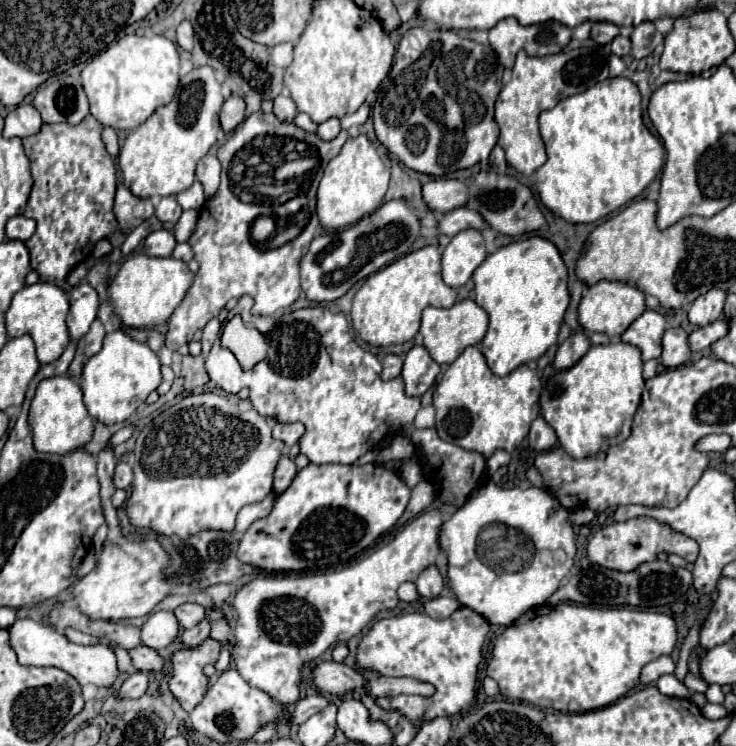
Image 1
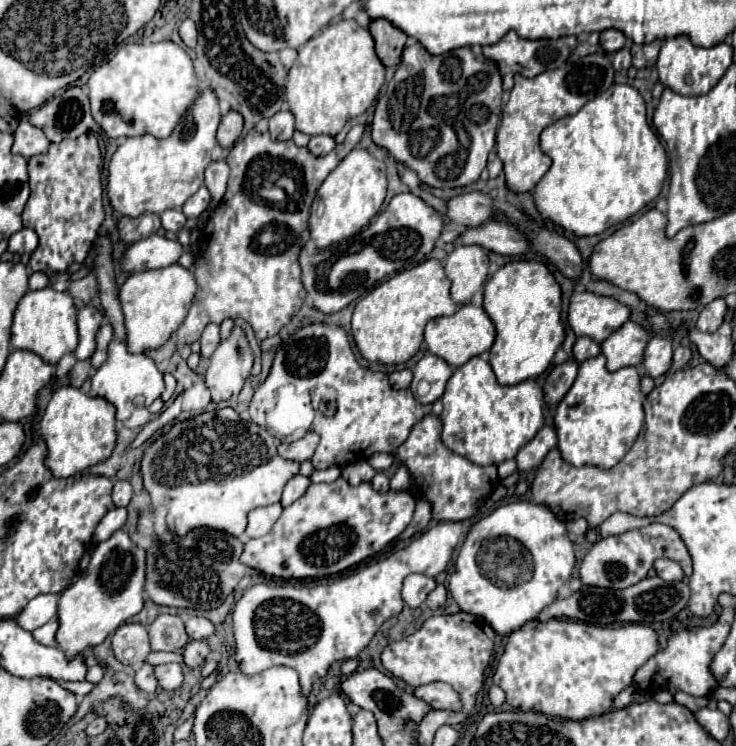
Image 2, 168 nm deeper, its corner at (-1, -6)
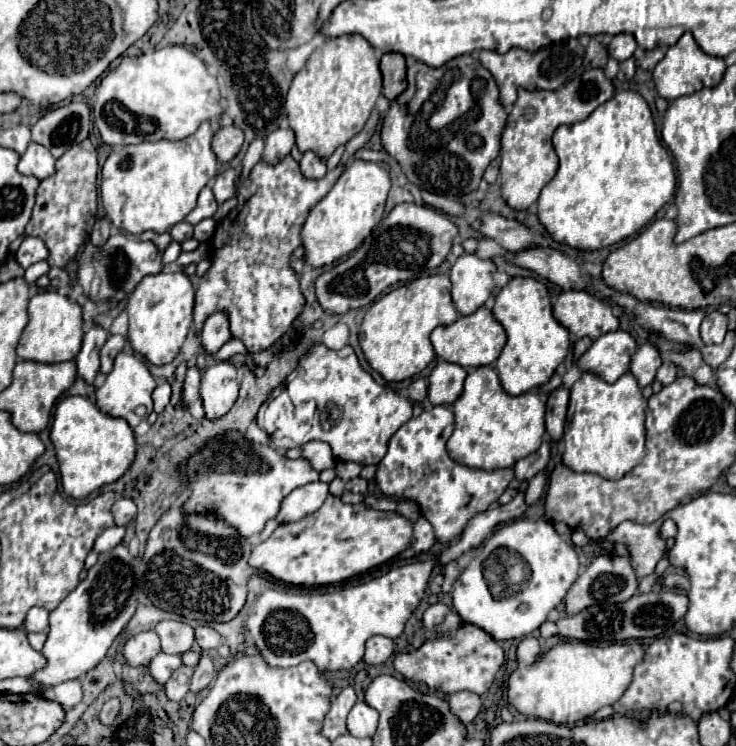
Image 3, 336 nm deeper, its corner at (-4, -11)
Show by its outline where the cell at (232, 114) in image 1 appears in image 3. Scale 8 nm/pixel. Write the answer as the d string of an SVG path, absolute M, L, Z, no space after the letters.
M230 125L230 127L220 127L212 139L212 151L216 153L218 161L228 163L230 159L236 157L244 143L244 131L240 127Z

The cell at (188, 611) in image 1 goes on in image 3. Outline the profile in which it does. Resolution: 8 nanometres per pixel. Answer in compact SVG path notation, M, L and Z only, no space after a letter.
M200 625L194 631L196 631L196 643L202 647L202 651L210 651L220 645L220 633L214 631L212 627Z

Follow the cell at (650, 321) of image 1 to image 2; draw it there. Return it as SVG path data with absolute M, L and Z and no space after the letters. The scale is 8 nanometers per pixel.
M625 322L613 330L609 338L599 344L601 354L607 358L607 370L615 372L625 366L639 366L645 342L649 342L649 334L635 322Z

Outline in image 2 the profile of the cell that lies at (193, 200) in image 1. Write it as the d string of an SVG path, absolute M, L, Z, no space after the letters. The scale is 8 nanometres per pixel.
M201 186L201 188L185 202L183 214L185 214L187 218L199 218L199 216L207 210L209 202L211 202L211 194L209 194L209 190L207 190L205 186Z

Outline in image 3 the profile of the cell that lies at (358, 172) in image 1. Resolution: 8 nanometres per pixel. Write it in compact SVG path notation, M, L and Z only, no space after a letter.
M356 159L352 161L336 185L322 197L314 209L310 211L304 229L302 229L302 245L306 249L306 263L312 267L332 265L344 257L348 257L360 243L370 235L370 231L380 223L384 215L386 195L390 189L388 171L378 163Z

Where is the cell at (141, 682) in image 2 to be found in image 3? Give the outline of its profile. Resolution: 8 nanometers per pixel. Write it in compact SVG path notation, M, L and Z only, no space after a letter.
M160 653L160 655L156 655L156 657L150 661L148 671L150 671L150 675L152 675L152 679L154 679L156 683L164 685L164 683L170 679L172 671L176 671L180 665L182 665L180 655L166 655L166 653Z

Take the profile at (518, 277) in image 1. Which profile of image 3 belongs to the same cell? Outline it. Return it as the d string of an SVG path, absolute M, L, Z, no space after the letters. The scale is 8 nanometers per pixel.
M512 277L510 283L498 291L492 313L508 337L496 361L496 371L506 393L522 395L544 385L554 375L556 367L564 361L570 349L568 329L560 327L552 315L548 287L532 277Z

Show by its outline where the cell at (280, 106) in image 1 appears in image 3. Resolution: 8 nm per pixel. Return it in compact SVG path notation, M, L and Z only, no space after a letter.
M276 129L272 131L272 135L266 137L266 149L262 159L268 163L278 163L290 153L294 143L296 143L296 137L292 129Z

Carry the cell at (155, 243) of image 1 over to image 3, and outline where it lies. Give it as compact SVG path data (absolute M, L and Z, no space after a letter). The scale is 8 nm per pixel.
M112 233L108 243L102 251L94 249L90 243L84 247L80 259L78 259L78 283L82 285L84 293L92 301L120 301L128 293L134 291L134 287L146 277L162 271L162 251L152 241L140 241L122 233Z

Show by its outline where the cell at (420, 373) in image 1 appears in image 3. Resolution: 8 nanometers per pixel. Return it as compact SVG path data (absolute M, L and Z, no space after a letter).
M438 361L428 377L428 399L432 405L452 405L462 393L466 369L448 361Z

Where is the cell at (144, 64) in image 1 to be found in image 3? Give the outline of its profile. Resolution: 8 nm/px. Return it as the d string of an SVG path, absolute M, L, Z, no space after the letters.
M174 45L138 57L122 57L120 65L112 69L106 77L102 77L100 85L96 87L96 103L92 107L92 115L102 141L108 145L130 145L160 139L178 141L192 135L200 127L200 123L210 121L222 113L218 99L218 83L206 71L206 65L190 49Z

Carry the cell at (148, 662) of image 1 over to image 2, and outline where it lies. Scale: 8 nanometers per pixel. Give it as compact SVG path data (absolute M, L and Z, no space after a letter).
M163 664L155 666L155 674L159 680L159 686L163 690L177 690L183 684L183 672L179 664Z

